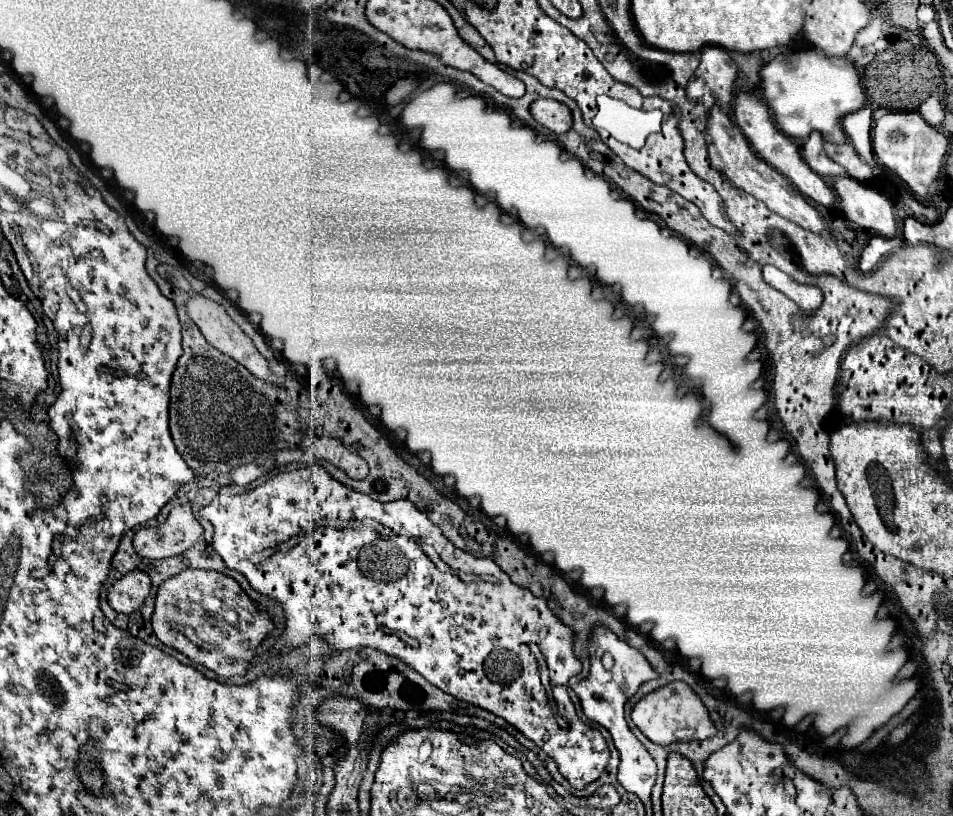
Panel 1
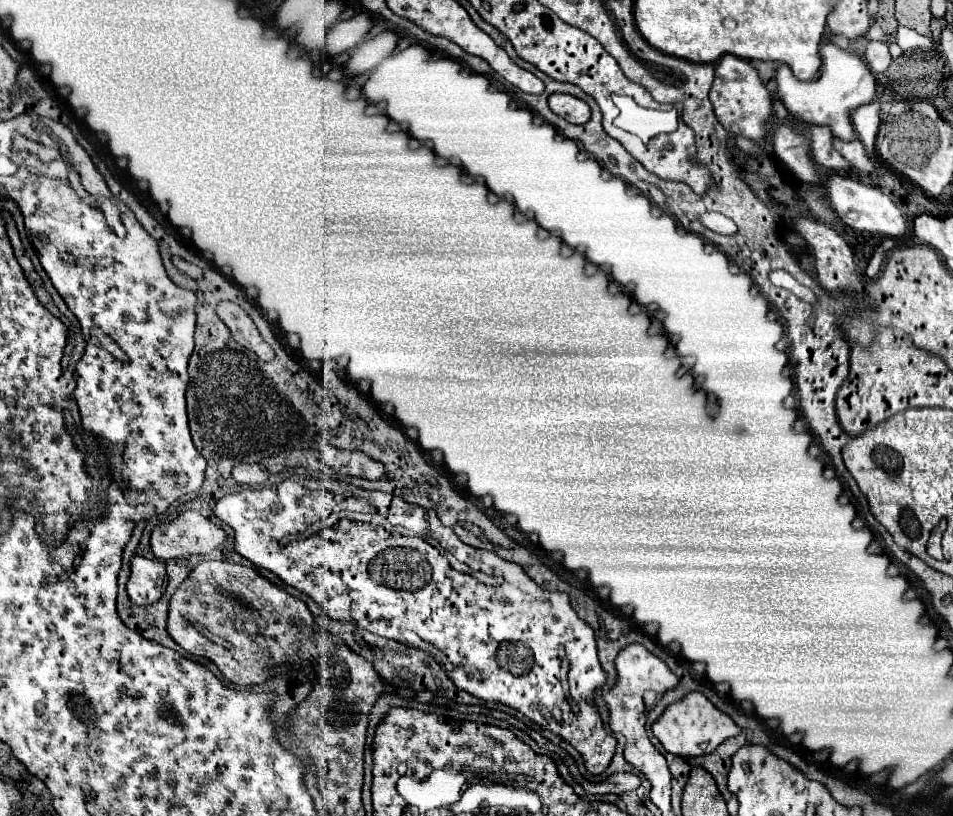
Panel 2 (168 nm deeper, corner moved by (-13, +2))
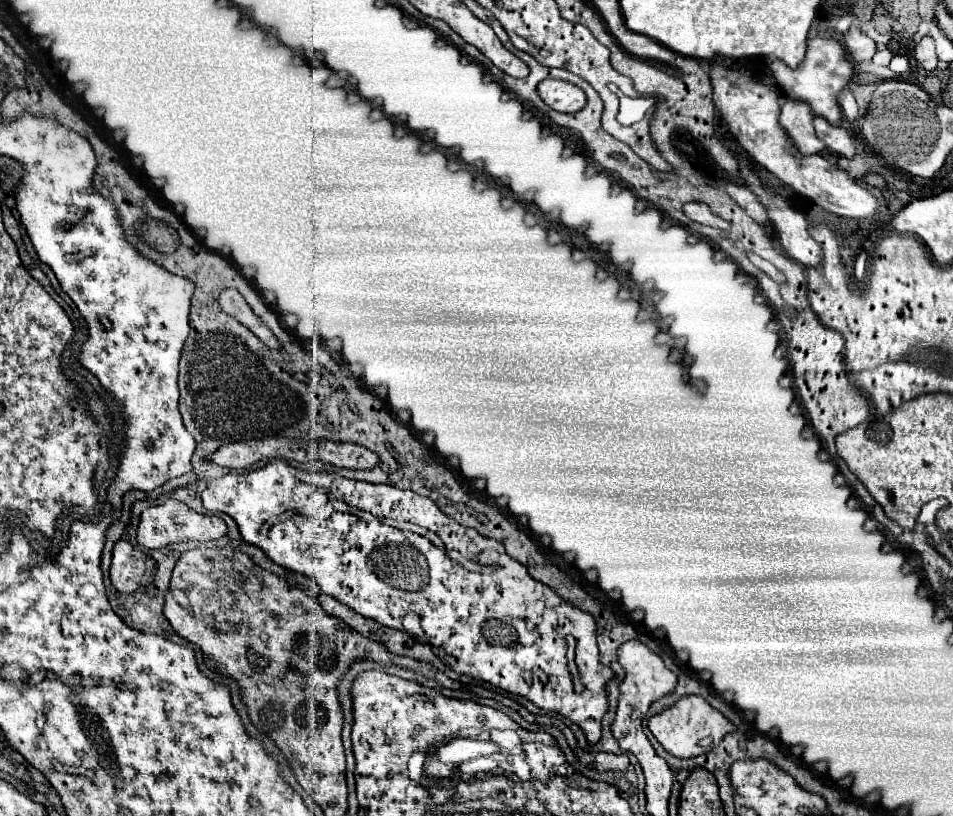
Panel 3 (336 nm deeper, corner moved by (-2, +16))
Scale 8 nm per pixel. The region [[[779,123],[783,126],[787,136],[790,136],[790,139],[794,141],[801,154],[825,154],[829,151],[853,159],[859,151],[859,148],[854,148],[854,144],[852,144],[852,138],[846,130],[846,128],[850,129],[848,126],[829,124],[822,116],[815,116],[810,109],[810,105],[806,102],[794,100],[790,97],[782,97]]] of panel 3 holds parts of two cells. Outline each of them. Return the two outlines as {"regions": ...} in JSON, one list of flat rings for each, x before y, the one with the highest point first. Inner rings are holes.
{"regions":[[[782,97,779,123,794,141,801,154,825,154,827,147,814,129,814,113,810,105,790,97]],[[815,116,813,125,818,138,826,144,827,151,849,159,853,159,858,153,859,148,854,148,852,138,846,130,850,129,848,126,829,124,822,116]]]}

